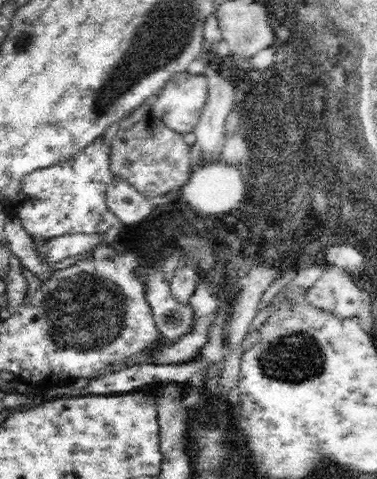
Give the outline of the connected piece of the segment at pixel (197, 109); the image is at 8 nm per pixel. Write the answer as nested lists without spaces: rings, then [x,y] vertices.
[[[178,72],[151,102],[151,115],[180,134],[193,132],[208,100],[208,78],[204,74]]]

